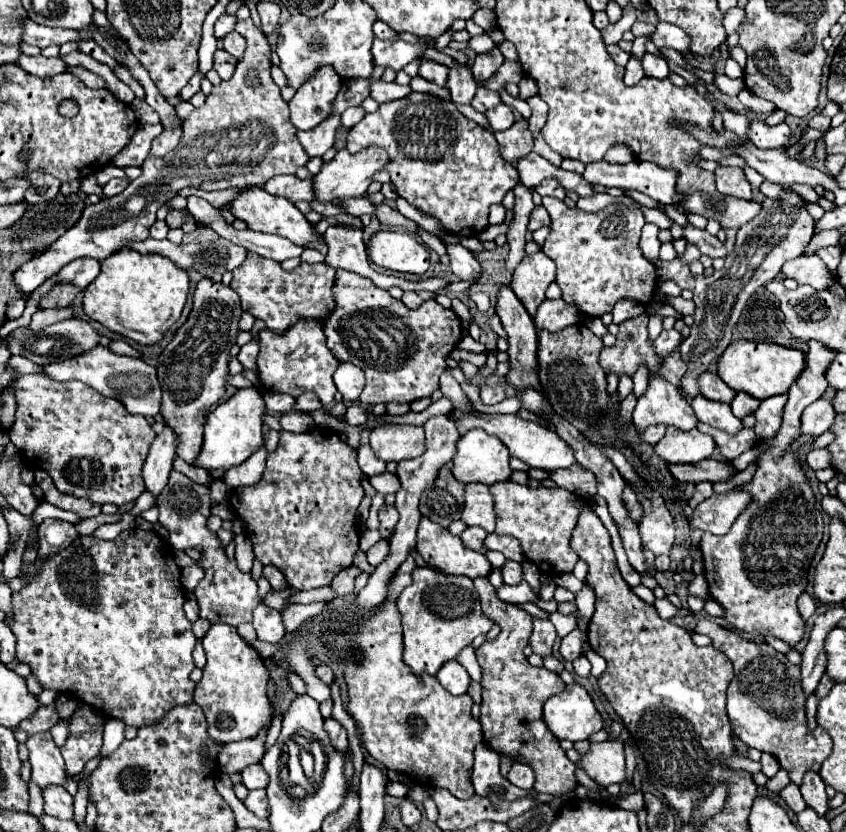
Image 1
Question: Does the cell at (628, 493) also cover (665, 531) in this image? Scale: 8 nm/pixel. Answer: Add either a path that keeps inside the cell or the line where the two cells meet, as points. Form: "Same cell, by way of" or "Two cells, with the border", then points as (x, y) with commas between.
Two cells, with the border (638, 525), (641, 523), (643, 515), (642, 506), (640, 503), (641, 496)

